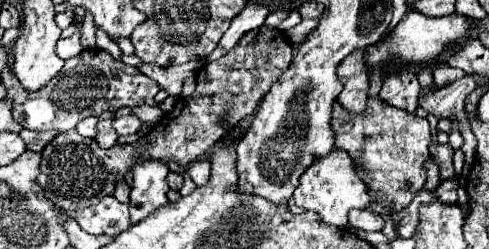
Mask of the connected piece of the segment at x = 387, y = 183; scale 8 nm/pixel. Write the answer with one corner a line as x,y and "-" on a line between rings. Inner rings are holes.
379,96
369,98
363,114
351,114
343,110
343,106
339,106
335,100
331,128
337,136
335,148
347,150
359,170
359,178
363,178
369,188
369,210
381,216
389,216
407,208
413,196
425,184
423,164
429,160
431,144
427,118
419,118
415,112
387,106
-
407,182
411,182
411,188

